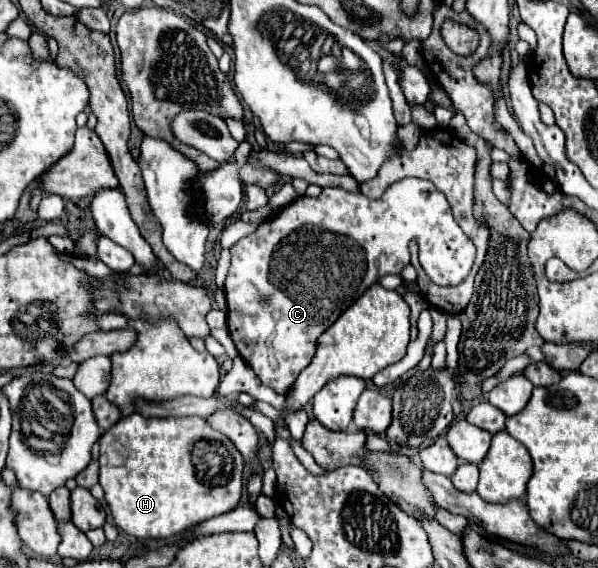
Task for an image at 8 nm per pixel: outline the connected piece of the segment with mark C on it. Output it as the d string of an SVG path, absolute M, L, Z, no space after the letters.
M404 178L400 182L395 182L386 190L380 200L370 200L362 192L346 192L346 190L340 190L340 188L324 188L318 198L302 196L296 202L292 202L290 206L282 208L272 220L264 222L254 234L238 240L230 248L230 252L232 252L232 266L228 270L226 284L224 284L227 301L226 324L228 324L228 332L230 332L232 340L234 340L240 356L256 372L256 376L260 378L262 384L266 384L268 388L272 388L278 394L288 394L288 390L292 388L292 384L298 378L298 374L302 372L302 368L306 368L306 364L310 364L310 360L314 358L318 336L322 336L322 332L326 332L326 328L330 328L338 320L338 316L346 308L350 308L364 294L366 288L376 284L386 274L400 274L402 268L410 264L410 241L415 240L420 244L420 264L422 264L422 268L426 270L426 274L430 276L430 280L434 284L438 284L438 286L456 286L456 284L460 284L468 276L468 272L472 268L472 262L474 262L474 256L476 256L476 248L470 242L470 238L462 232L462 228L458 228L456 220L452 218L448 200L442 196L442 192L438 192L438 190L434 192L434 190L436 188L428 180L420 180L420 178Z

